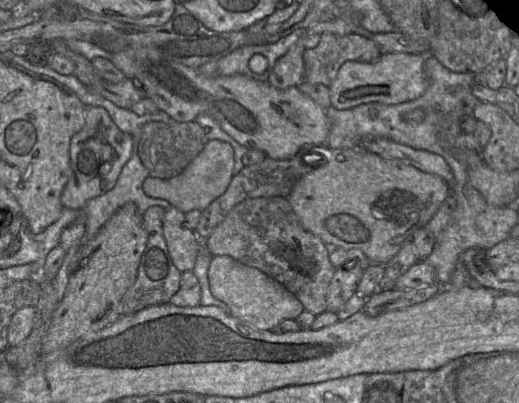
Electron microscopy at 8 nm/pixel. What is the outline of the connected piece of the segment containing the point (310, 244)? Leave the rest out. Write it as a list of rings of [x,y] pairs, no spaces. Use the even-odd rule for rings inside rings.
[[[260,197],[242,201],[227,214],[204,243],[213,256],[230,256],[244,265],[261,270],[291,292],[306,311],[317,316],[327,310],[326,296],[336,270],[329,259],[330,247],[302,227],[287,198]]]

